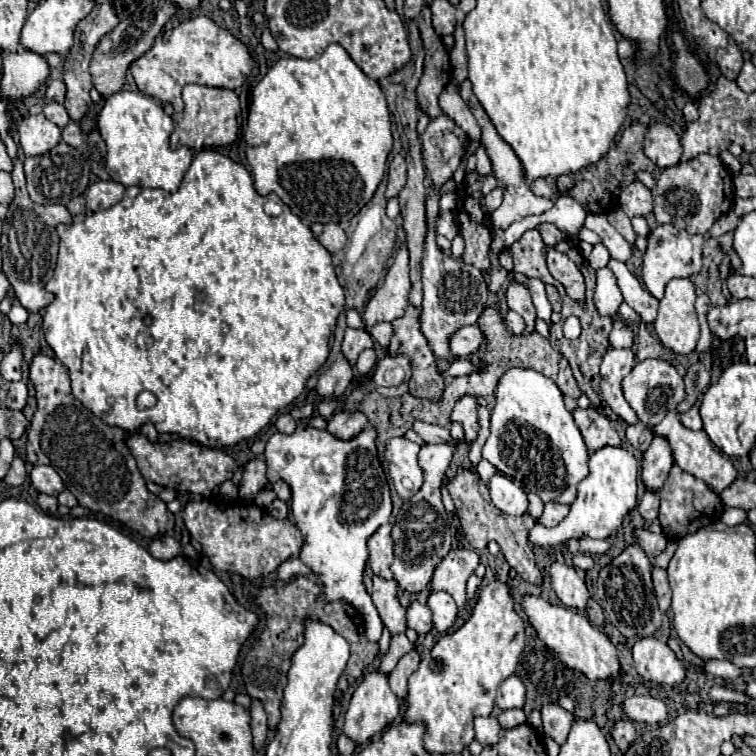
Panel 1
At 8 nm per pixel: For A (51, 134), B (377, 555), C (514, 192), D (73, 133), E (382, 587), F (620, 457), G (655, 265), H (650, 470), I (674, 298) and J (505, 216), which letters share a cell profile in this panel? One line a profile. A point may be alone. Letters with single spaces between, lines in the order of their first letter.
A
B
C J
D
E
F
G
H
I

